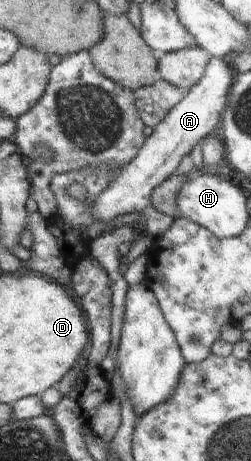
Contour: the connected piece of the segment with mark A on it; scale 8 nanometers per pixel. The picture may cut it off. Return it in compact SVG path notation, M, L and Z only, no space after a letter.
M211 56L204 75L196 79L194 85L184 97L165 115L165 118L147 133L143 146L137 151L135 158L123 166L121 174L96 196L89 204L89 213L97 220L109 221L120 214L142 212L144 221L141 225L151 238L160 237L171 225L173 218L156 211L152 207L152 192L164 180L167 180L185 155L205 138L222 119L227 106L228 94L231 92L235 74L229 64L229 58Z

